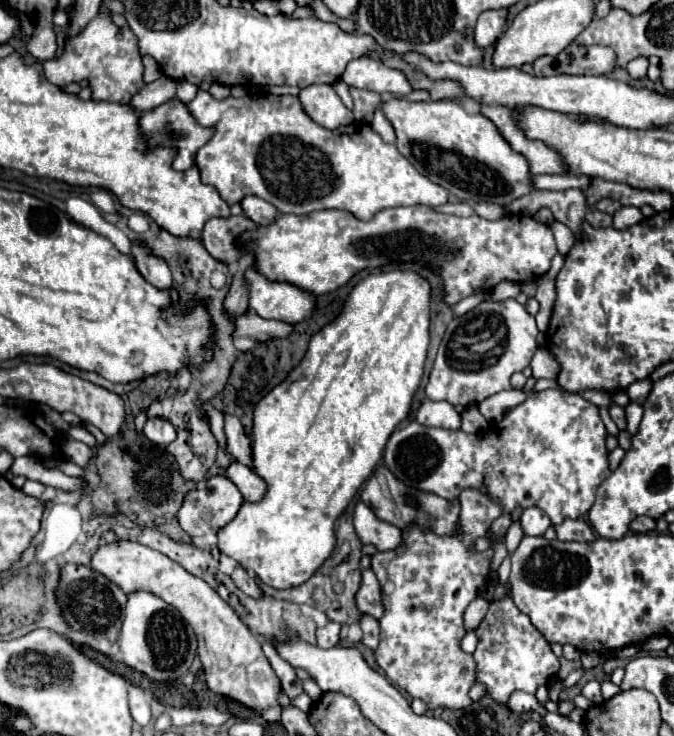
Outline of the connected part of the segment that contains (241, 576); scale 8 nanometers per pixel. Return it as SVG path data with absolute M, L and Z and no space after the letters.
M237 566L233 572L231 572L231 580L235 582L235 586L245 592L247 596L261 596L261 590L257 588L257 582L253 576L249 576L241 566Z

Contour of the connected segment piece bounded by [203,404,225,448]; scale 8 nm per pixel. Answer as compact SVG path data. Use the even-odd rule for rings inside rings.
M205 404L205 406L203 406L203 410L205 410L205 418L207 418L207 422L209 422L209 428L211 428L213 436L217 438L219 446L221 446L221 448L225 448L225 434L223 434L223 414L221 414L219 410L215 410L211 404Z

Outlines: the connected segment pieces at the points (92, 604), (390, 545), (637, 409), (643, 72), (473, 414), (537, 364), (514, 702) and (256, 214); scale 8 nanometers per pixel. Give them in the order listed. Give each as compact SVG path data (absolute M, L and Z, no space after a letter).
M63 564L61 566L61 580L55 590L57 602L61 608L61 616L65 622L83 634L95 634L107 638L111 644L117 642L121 624L125 618L125 604L127 604L127 594L121 592L111 580L101 576L99 572L93 572L87 566L79 564Z
M357 502L353 510L353 524L359 540L363 544L373 544L377 550L393 550L397 544L401 544L401 530L389 522L379 520L363 502Z
M631 402L627 408L625 408L625 414L627 414L627 432L631 436L637 434L639 430L639 422L641 422L641 416L643 416L643 408L635 402Z
M635 58L635 60L629 62L627 70L629 70L629 74L631 74L633 78L645 78L645 76L647 76L647 66L649 66L647 58Z
M469 406L465 408L465 412L461 414L461 430L463 432L481 432L487 428L487 422L483 418L483 414L477 410L477 406Z
M537 348L533 360L531 360L531 368L533 368L533 378L553 378L557 376L557 364L553 364L553 360L549 360L549 352L545 352L545 348Z
M515 690L509 696L507 704L509 704L509 708L513 708L513 712L541 712L543 710L543 706L539 706L539 702L533 694L519 692L519 690Z
M245 196L241 200L241 208L247 218L251 218L255 224L261 224L261 226L271 224L279 216L277 208L273 208L273 204L269 204L259 196Z

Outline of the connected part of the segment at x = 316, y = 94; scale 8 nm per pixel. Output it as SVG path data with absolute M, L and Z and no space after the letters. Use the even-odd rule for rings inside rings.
M311 84L297 94L305 114L327 130L353 124L353 112L347 110L341 98L329 84Z

